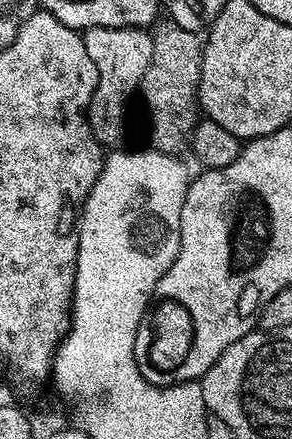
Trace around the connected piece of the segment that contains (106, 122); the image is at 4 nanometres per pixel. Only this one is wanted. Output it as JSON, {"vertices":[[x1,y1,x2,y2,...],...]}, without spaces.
{"vertices":[[132,25,86,29,83,36,87,55,91,55,97,68,97,86,87,110,89,130,102,147,124,146,129,133,129,117,125,112,129,109,129,100,140,90,143,75,151,63,153,38,144,28]]}

